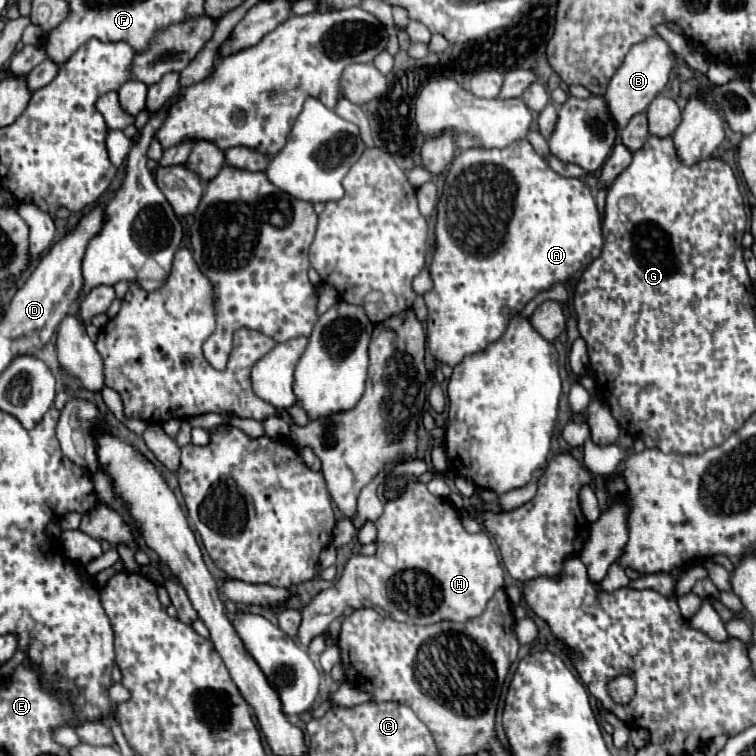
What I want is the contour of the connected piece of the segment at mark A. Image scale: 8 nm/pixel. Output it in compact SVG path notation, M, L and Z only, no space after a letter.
M517 140L517 142L513 142L507 148L493 148L493 150L473 148L473 150L463 150L463 152L457 154L457 158L451 164L451 170L449 170L447 180L445 180L443 194L441 194L439 204L437 204L435 240L437 240L437 244L435 244L433 260L431 260L431 266L429 266L429 274L431 274L431 280L435 282L435 286L425 294L425 304L429 308L429 316L427 316L427 346L429 346L431 354L439 362L449 364L449 366L455 366L465 356L477 354L477 352L485 350L489 344L497 342L505 334L511 318L529 300L533 300L539 292L553 288L555 284L565 284L577 270L585 270L595 260L595 256L601 254L601 248L603 248L601 216L599 216L599 210L597 210L597 204L595 204L593 196L591 196L589 186L581 178L565 178L565 176L555 174L547 166L547 162L531 148L531 144L527 140Z

